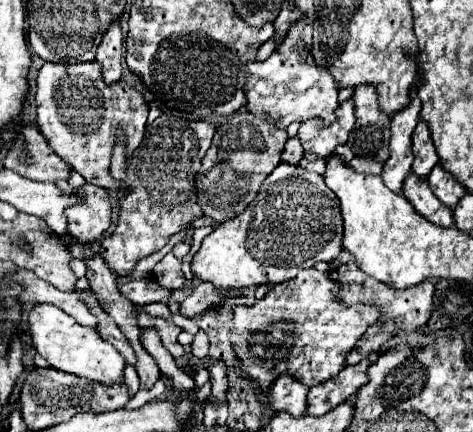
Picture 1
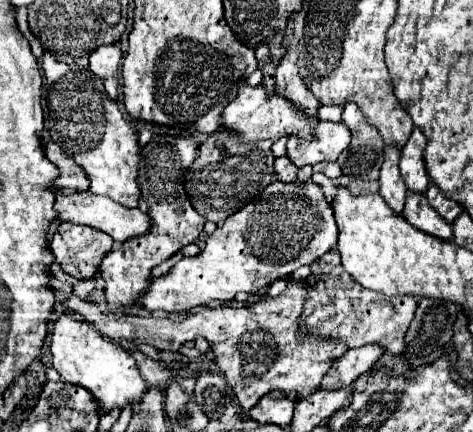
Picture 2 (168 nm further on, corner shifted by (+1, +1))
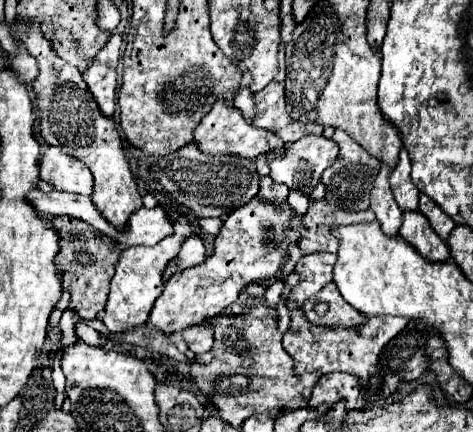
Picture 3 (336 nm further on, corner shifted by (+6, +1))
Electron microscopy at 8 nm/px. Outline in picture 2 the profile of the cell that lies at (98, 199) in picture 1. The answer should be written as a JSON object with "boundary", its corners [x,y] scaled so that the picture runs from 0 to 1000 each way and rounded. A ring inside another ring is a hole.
{"boundary":[[[178,523],[123,528],[110,551],[110,583],[131,625],[161,644],[203,639],[224,583],[237,579],[237,551],[224,537]]]}

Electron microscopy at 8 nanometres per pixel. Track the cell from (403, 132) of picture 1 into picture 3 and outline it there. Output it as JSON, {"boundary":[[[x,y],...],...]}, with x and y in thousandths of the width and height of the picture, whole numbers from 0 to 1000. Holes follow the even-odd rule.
{"boundary":[[[805,380],[801,407],[784,440],[784,486],[793,491],[801,523],[818,546],[844,542],[844,528],[852,519],[852,491],[839,481],[839,468],[831,463],[822,435],[822,389],[814,380]]]}

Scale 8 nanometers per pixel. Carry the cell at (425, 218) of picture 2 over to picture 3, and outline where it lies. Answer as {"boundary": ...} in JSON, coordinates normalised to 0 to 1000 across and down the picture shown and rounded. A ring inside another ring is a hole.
{"boundary":[[[886,491],[852,495],[852,523],[844,532],[844,546],[860,556],[860,565],[873,569],[907,606],[949,602],[945,565],[937,556],[924,556],[924,542],[907,528],[907,514],[899,514],[899,500],[886,500]]]}

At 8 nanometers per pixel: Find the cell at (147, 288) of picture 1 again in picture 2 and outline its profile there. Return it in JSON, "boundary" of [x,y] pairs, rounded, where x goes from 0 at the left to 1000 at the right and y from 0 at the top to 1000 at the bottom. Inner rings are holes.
{"boundary":[[[651,412],[647,421],[609,421],[609,426],[579,417],[554,440],[554,449],[529,477],[516,477],[495,500],[461,519],[457,537],[436,551],[436,569],[423,588],[414,588],[410,597],[385,597],[381,606],[368,611],[368,620],[355,634],[347,634],[342,644],[321,644],[313,657],[317,667],[309,667],[296,699],[317,722],[321,718],[389,722],[444,699],[482,699],[503,676],[545,681],[579,648],[613,639],[626,620],[660,611],[664,602],[698,583],[710,569],[710,556],[715,556],[715,528],[706,491],[685,458],[681,431],[672,431],[660,412]]]}

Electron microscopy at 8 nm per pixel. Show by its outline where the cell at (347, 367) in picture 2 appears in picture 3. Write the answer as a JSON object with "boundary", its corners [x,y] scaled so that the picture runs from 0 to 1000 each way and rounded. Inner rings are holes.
{"boundary":[[[696,866],[696,870],[679,870],[674,884],[666,889],[653,940],[658,944],[670,944],[674,935],[704,940],[717,926],[729,926],[734,949],[751,949],[755,917],[759,917],[759,889],[751,870]]]}

